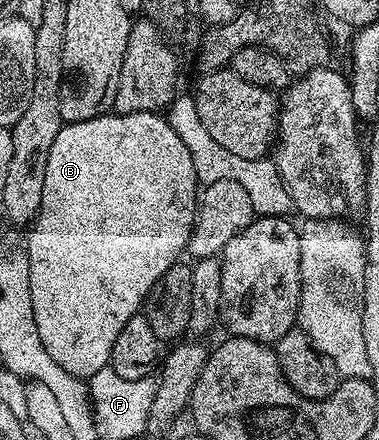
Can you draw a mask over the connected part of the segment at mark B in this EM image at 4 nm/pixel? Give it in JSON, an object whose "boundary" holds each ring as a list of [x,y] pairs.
{"boundary":[[[110,111],[95,119],[62,124],[59,135],[55,135],[55,143],[51,143],[51,151],[47,155],[47,175],[43,179],[43,203],[28,230],[30,233],[27,256],[30,265],[31,302],[34,304],[39,338],[51,358],[55,359],[59,367],[63,367],[63,371],[75,377],[88,379],[95,375],[95,371],[108,366],[111,347],[115,347],[115,339],[119,336],[119,331],[123,331],[127,319],[138,316],[142,312],[145,297],[151,291],[151,287],[155,287],[159,278],[182,260],[189,244],[191,231],[197,223],[198,204],[199,182],[195,175],[195,163],[191,163],[191,151],[187,151],[183,139],[175,135],[168,120],[160,112],[118,113]]]}

